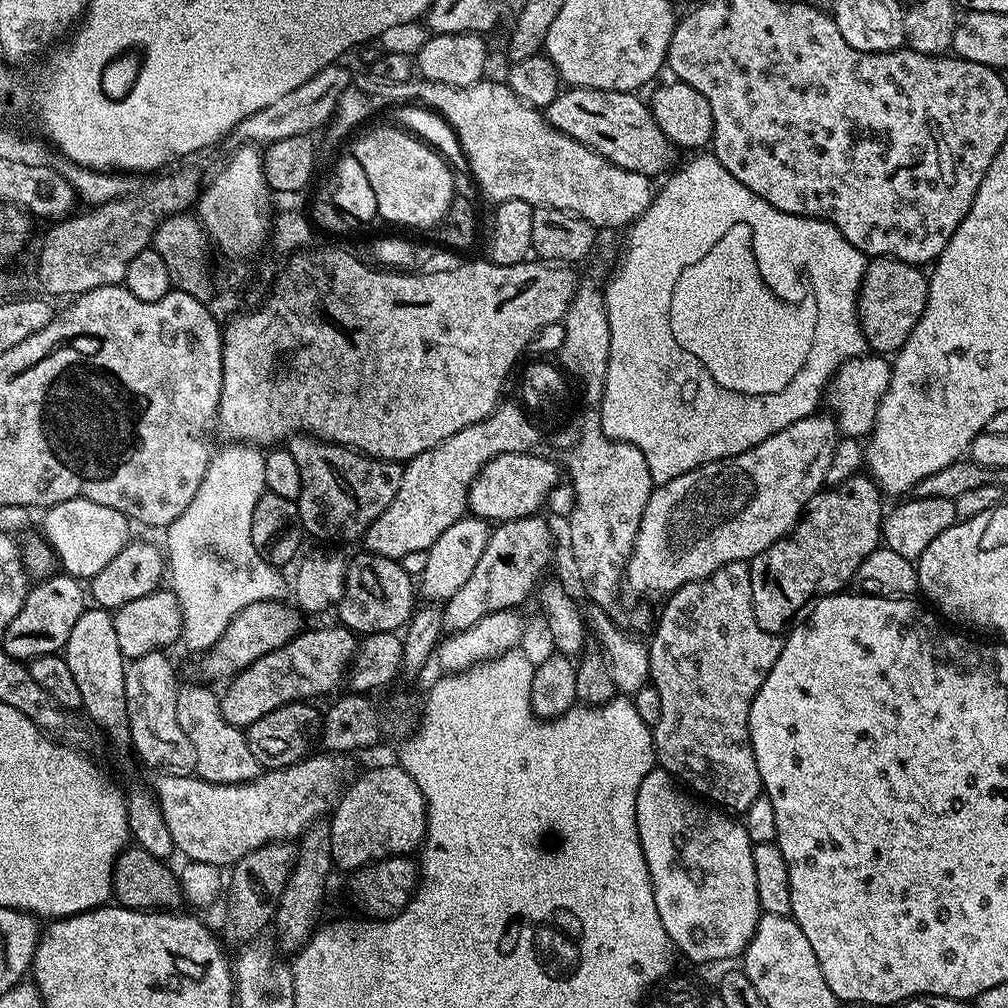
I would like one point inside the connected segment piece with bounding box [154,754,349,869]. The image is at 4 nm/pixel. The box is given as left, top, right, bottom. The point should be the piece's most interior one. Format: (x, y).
(218, 824)

